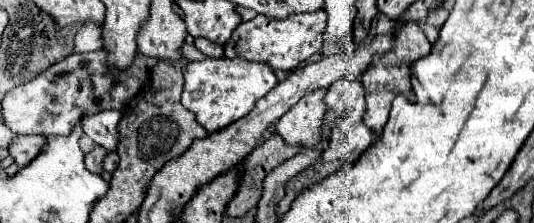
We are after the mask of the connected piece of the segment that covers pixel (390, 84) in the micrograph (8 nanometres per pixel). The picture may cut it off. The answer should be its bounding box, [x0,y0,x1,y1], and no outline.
[362,22,430,136]

